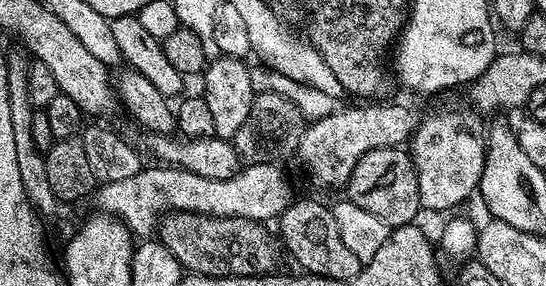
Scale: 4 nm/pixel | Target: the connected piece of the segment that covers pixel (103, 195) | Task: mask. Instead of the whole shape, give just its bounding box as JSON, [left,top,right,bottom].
[95,163,294,238]

